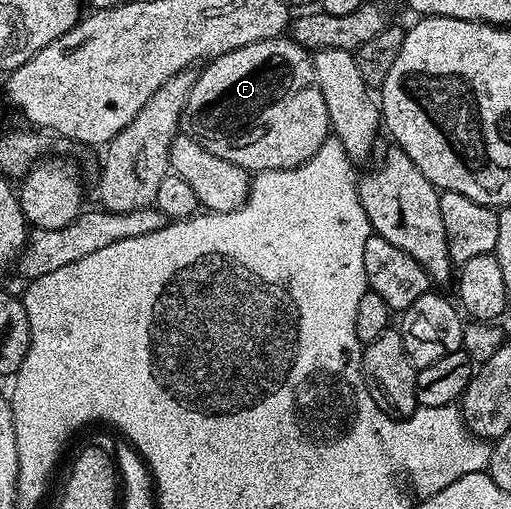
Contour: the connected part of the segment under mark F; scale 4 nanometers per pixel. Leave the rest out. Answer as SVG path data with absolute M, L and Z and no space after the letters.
M280 37L277 39L266 39L257 41L253 45L245 45L241 49L233 49L224 55L218 55L216 59L210 60L195 76L195 84L189 93L189 101L185 101L185 109L181 113L179 126L182 134L188 135L201 149L213 153L217 157L225 157L225 161L233 161L233 165L241 165L249 173L258 173L261 171L276 171L277 169L289 169L309 161L317 149L329 138L331 131L331 122L329 113L325 109L325 97L321 97L321 89L315 80L315 70L311 64L311 55L304 48L300 47L294 39L290 37Z

